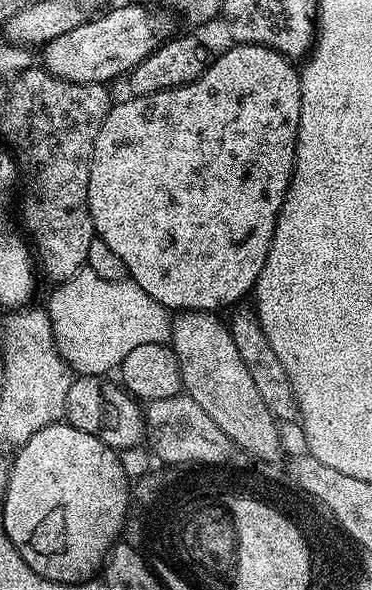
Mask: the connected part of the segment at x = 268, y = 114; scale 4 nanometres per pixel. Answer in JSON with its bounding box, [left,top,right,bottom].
[88,42,300,310]

